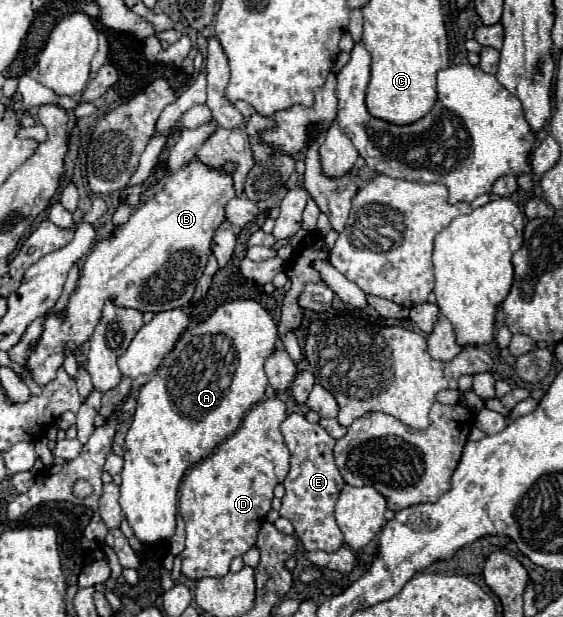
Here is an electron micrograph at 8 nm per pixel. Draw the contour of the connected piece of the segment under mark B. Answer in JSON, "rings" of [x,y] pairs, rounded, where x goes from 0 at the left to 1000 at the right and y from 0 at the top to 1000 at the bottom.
{"rings":[[[337,263],[323,269],[316,279],[306,279],[295,292],[295,305],[281,311],[274,321],[266,321],[256,334],[249,334],[231,357],[206,373],[206,382],[195,382],[188,389],[178,389],[167,395],[163,408],[156,412],[149,425],[146,447],[139,454],[135,473],[124,480],[114,519],[107,519],[96,506],[85,506],[78,522],[78,538],[67,551],[64,567],[50,580],[50,603],[57,613],[78,626],[89,616],[96,616],[103,593],[114,583],[114,567],[135,567],[142,558],[149,558],[174,525],[181,512],[181,496],[192,483],[199,483],[210,496],[231,496],[249,506],[288,506],[306,499],[327,499],[334,496],[345,467],[352,460],[352,451],[362,441],[362,431],[373,415],[373,392],[380,382],[380,373],[398,360],[398,334],[409,321],[416,321],[412,288],[391,276],[373,276],[359,263]]]}

